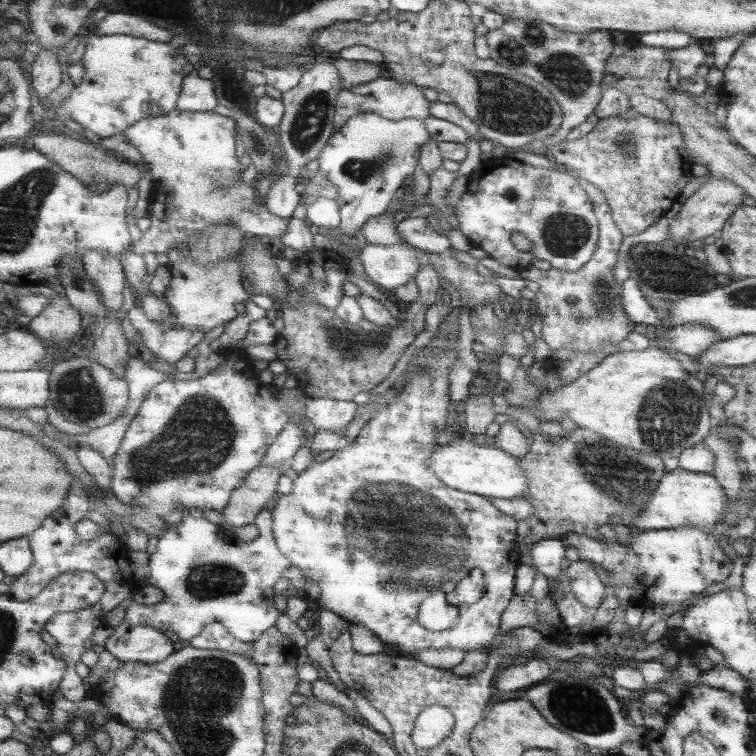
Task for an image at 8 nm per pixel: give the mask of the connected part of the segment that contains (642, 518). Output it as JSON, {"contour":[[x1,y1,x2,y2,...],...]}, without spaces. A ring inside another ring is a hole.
{"contour":[[671,470,659,480,659,488,653,492,645,510,631,522,639,530,677,530,679,526,693,526,711,530,725,512,725,496,711,474,695,474,687,470]]}

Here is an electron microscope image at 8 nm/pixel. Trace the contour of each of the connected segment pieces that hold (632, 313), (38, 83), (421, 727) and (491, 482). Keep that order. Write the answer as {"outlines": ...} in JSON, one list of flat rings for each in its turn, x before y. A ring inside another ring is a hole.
{"outlines":[[[629,276,627,282,623,282,623,310,627,314,627,318,637,326,637,324,653,324,659,326,657,332,661,334,663,330,667,330,665,326,661,326,661,320,657,316,657,312,649,306,649,302,645,300,643,290,639,290,639,284,635,278]],[[37,50,37,60,31,64,31,84,33,92,41,98,49,98,53,90,63,82,63,68,59,64,57,52]],[[429,706,425,712,421,712,417,728,411,736,413,746,419,746,419,750,431,750,439,746,447,736,451,736,455,728,455,716,443,706]],[[449,440,447,446,439,446,433,456,427,460,427,466,433,474,437,474,449,488,467,492,471,496,483,498,521,498,527,490,529,478,519,468,519,460,515,460,509,452,499,450,495,446,481,446,471,440]]]}

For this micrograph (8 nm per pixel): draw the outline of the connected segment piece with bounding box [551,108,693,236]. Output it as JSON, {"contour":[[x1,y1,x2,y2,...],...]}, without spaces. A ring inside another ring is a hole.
{"contour":[[633,108,621,116,601,118,593,132,579,140,565,140,553,146,551,154,557,168,587,180,605,194,613,222,623,230,623,236,639,236,653,226,663,206,667,206,673,196,679,196,685,182,693,178,687,170,693,160,689,160,683,130,667,120,643,116]]}

